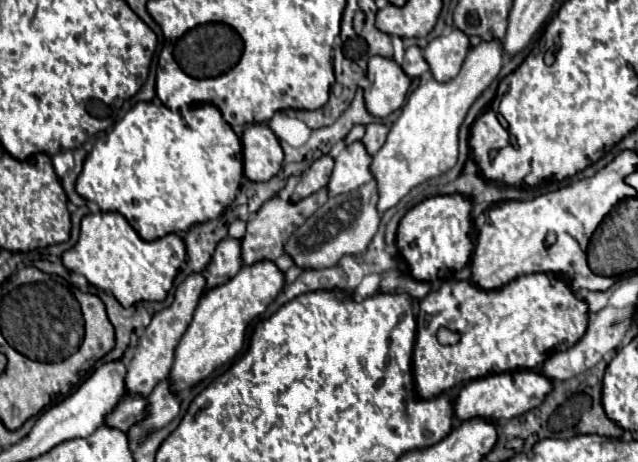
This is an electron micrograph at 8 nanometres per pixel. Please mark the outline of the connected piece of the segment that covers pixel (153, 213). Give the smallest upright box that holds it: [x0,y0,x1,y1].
[77,103,243,241]

